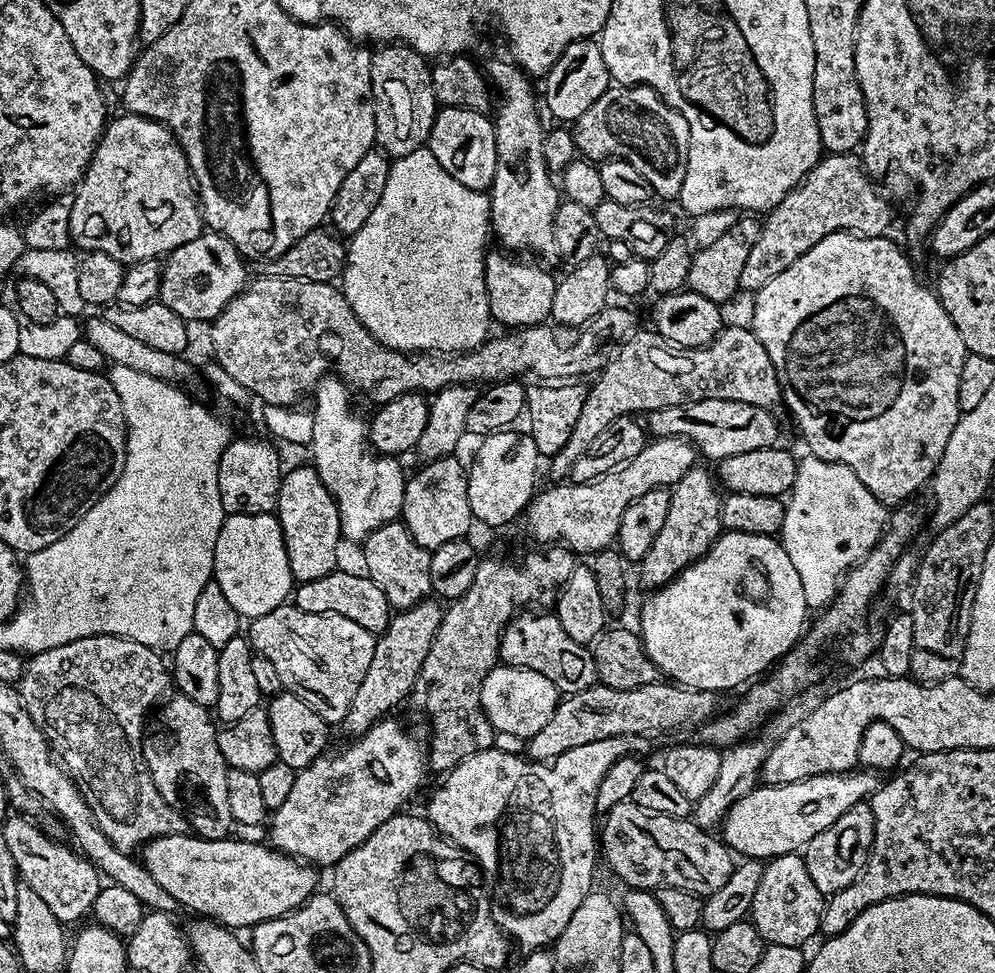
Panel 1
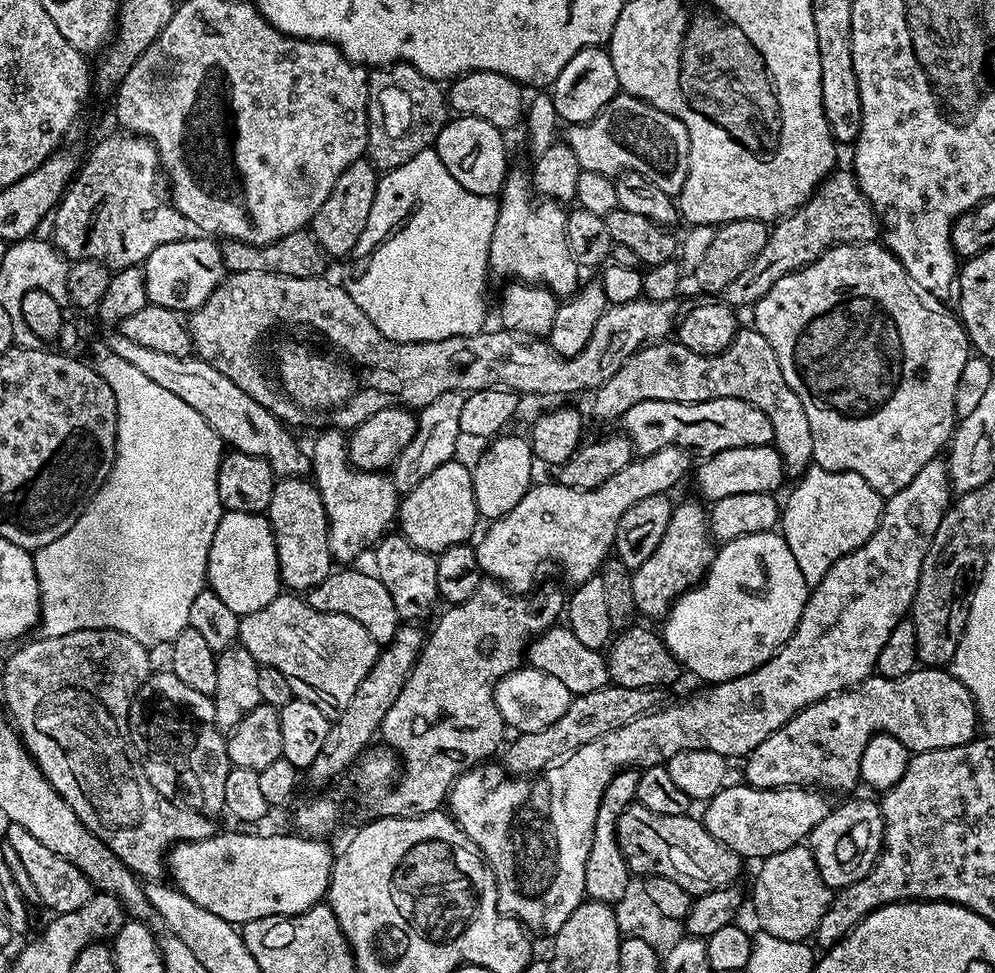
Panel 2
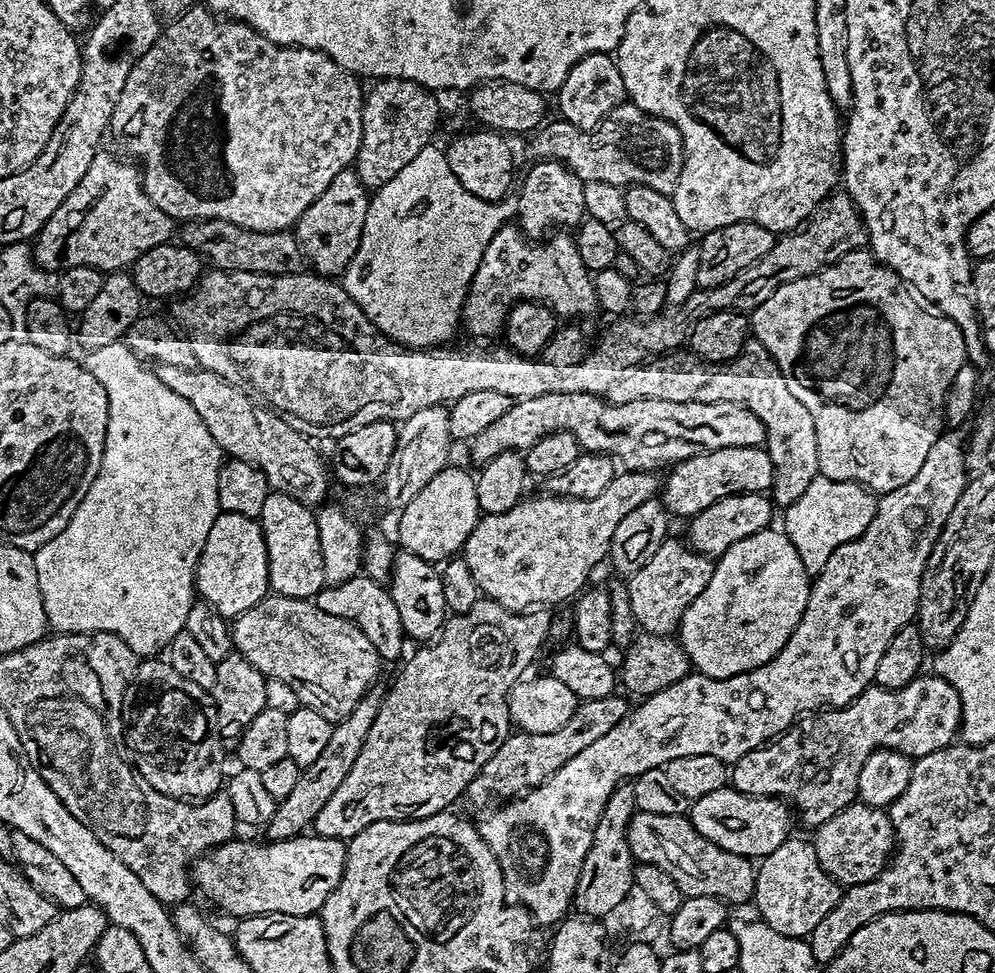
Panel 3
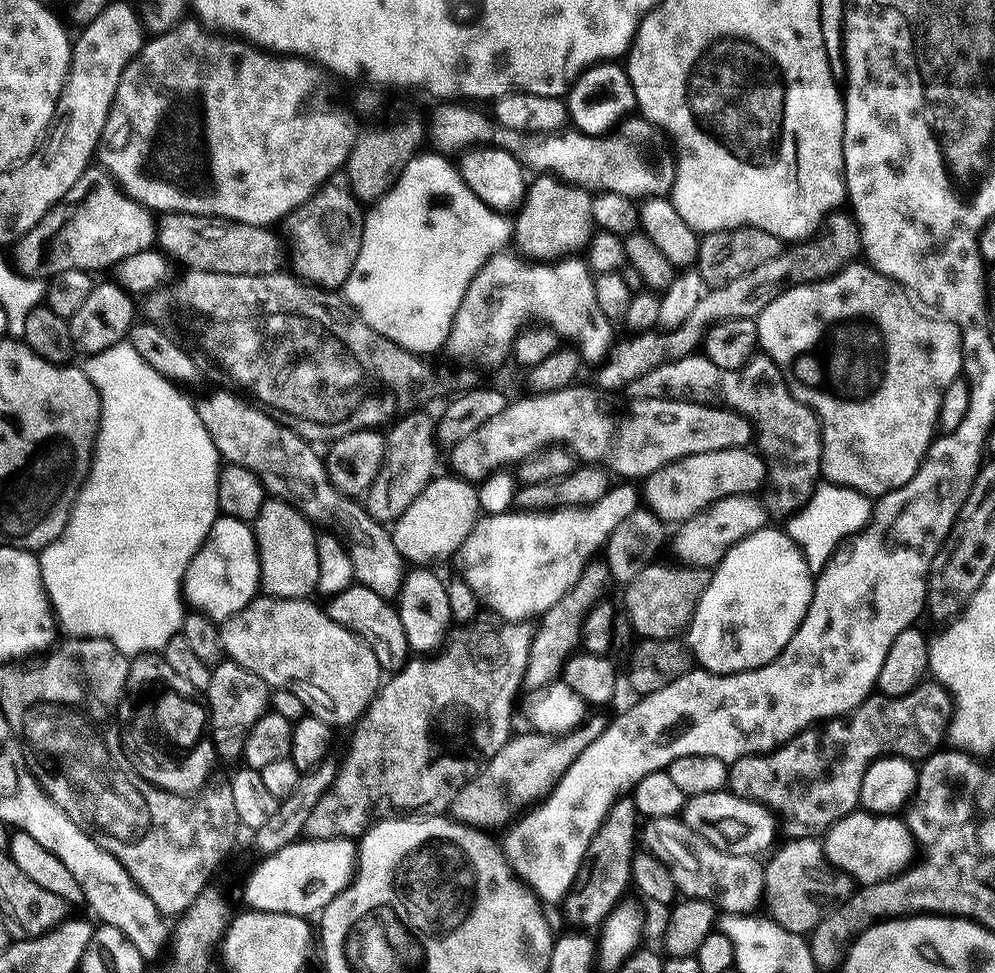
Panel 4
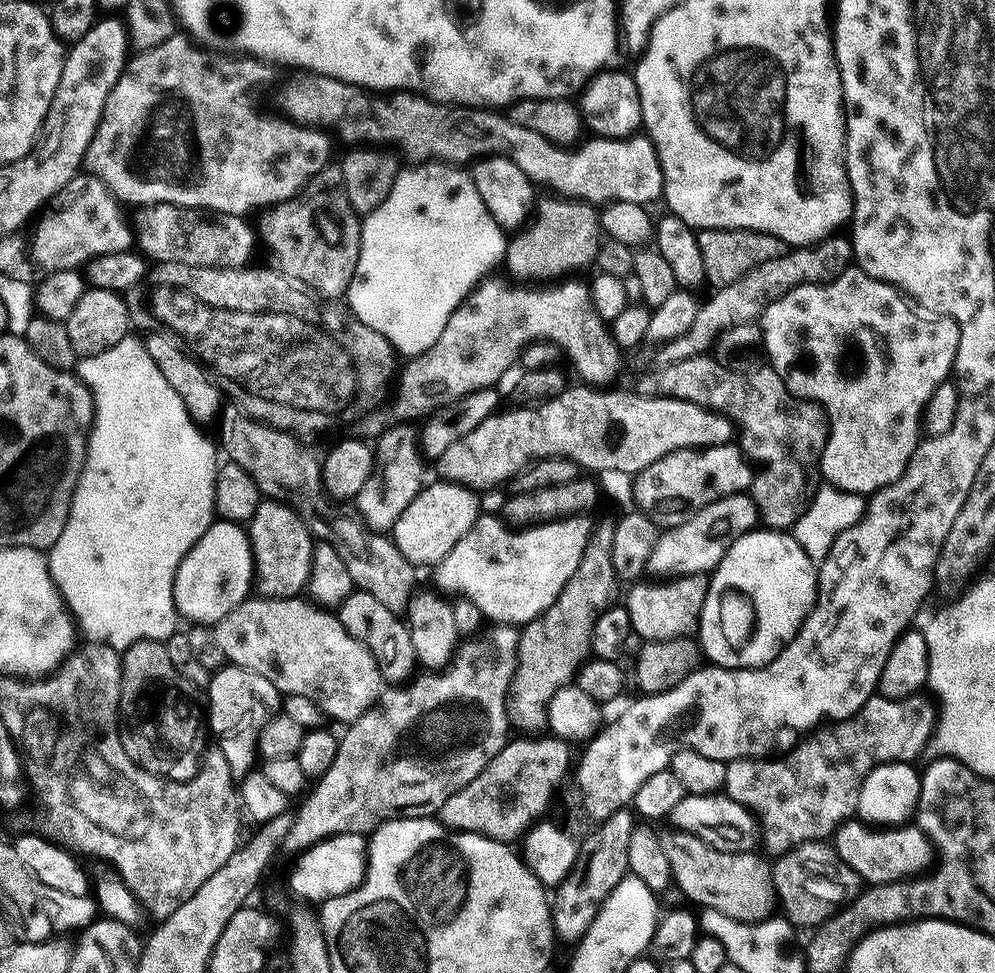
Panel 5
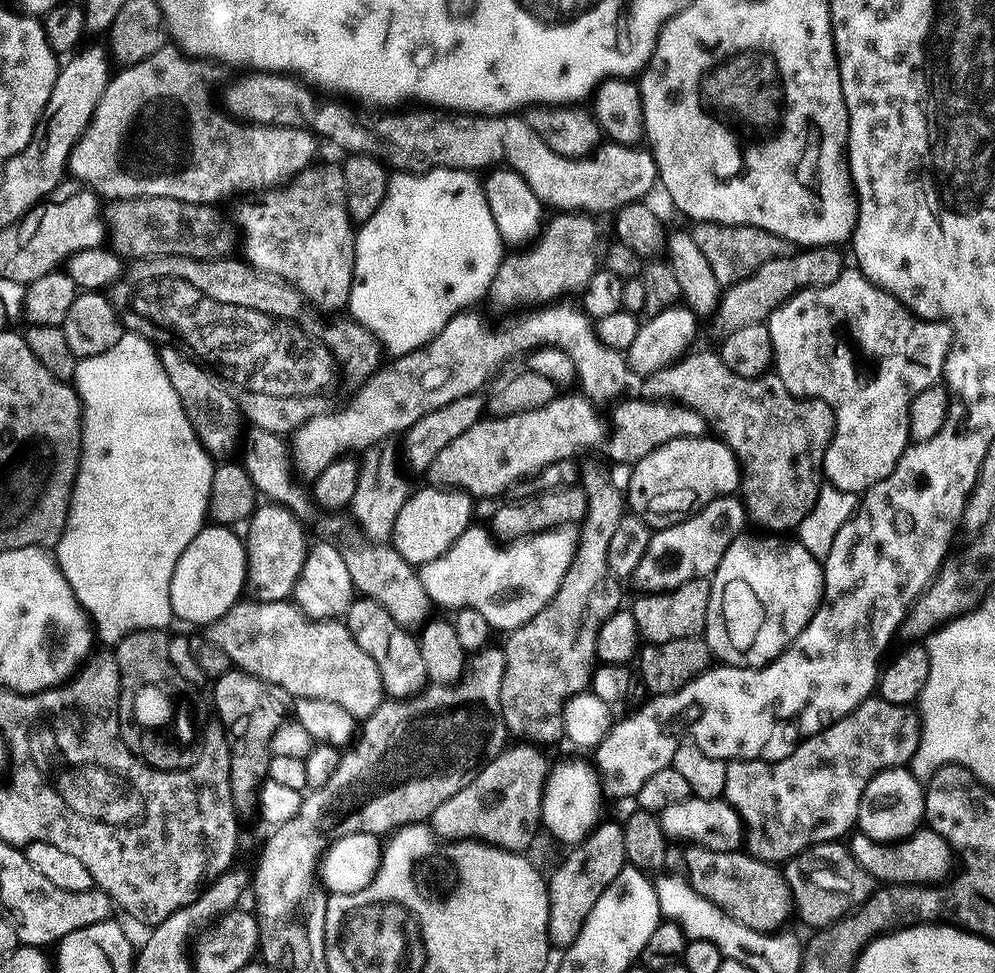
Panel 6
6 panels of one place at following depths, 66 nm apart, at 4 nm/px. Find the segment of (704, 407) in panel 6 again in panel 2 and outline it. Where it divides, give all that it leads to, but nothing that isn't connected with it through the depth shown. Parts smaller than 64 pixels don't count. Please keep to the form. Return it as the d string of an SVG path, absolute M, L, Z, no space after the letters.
M754 326L741 327L731 346L717 356L699 356L686 350L679 342L661 342L641 348L614 374L601 388L595 389L592 412L600 420L619 421L638 402L670 402L677 400L683 404L692 400L713 400L714 398L738 398L758 406L772 423L774 447L784 460L787 475L799 478L813 463L814 438L810 434L810 422L798 394L786 386L778 358Z

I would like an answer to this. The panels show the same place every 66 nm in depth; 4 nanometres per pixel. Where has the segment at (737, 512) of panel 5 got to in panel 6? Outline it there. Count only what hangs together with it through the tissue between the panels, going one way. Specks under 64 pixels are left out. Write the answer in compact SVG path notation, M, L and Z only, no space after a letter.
M739 495L720 496L716 500L710 501L701 512L687 516L682 522L672 524L668 528L662 528L651 533L646 552L642 555L642 560L638 562L637 568L630 577L631 583L636 583L640 587L641 593L651 594L669 592L691 580L711 577L722 562L726 550L736 541L737 536L745 531L744 524L746 525L746 513L743 499Z

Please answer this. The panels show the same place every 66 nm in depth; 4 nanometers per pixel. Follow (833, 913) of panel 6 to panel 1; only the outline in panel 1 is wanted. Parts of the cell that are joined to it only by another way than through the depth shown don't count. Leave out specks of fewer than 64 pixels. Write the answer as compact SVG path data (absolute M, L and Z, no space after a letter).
M791 852L775 856L764 864L762 882L758 882L758 890L754 893L750 923L756 927L765 945L800 948L812 935L820 932L825 903L824 893L814 886L810 870L806 870L803 855Z

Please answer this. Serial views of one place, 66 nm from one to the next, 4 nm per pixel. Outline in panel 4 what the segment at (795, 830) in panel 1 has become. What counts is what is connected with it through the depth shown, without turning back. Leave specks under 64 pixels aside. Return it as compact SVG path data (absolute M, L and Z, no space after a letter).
M731 790L687 797L682 819L686 826L690 826L690 830L694 830L694 834L718 846L718 850L743 856L759 857L760 852L767 853L773 847L774 834L777 835L778 832L775 817L768 809L755 804L753 800L735 796Z

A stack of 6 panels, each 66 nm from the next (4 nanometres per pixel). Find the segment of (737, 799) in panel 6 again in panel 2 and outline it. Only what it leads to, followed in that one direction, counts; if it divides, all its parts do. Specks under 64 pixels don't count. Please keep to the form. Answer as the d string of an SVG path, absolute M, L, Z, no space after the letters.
M918 666L910 674L893 680L873 674L846 692L838 692L835 696L827 696L825 700L809 704L794 718L790 718L790 722L774 730L766 742L748 753L743 761L742 780L752 788L810 788L828 794L848 792L855 784L861 783L862 750L866 750L866 742L870 742L877 732L898 738L898 742L902 742L909 753L915 754L968 744L977 739L976 728L978 717L974 698L970 690L966 690L966 686L962 686L962 682L952 676L951 671L940 666Z

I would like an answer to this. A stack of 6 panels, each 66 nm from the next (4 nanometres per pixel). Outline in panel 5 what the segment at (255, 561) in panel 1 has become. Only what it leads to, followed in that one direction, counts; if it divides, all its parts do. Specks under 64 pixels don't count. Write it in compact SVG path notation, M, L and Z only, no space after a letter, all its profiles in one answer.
M217 519L182 558L174 578L172 597L183 619L185 616L193 620L191 623L196 626L214 626L226 618L234 606L249 599L253 584L252 544L247 531L239 524Z

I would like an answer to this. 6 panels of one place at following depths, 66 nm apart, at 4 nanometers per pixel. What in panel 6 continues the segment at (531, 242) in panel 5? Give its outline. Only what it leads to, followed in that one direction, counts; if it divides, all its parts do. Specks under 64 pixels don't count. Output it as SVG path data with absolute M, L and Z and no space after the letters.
M560 212L559 214L545 223L540 235L536 238L534 245L529 247L527 250L516 250L511 254L505 255L504 259L500 261L498 270L494 274L492 279L492 285L488 287L488 296L490 300L493 300L500 308L524 308L520 310L532 310L537 306L552 306L557 303L561 298L568 298L571 292L576 292L576 294L583 293L586 282L590 282L590 278L596 272L598 267L598 254L596 258L596 224L591 215L585 214L583 212Z

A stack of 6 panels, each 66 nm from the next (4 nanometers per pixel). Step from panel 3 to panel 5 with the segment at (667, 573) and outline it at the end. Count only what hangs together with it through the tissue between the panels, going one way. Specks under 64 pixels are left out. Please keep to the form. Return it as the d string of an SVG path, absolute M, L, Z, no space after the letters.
M705 573L665 579L663 582L636 582L622 606L630 614L630 626L641 641L666 642L670 638L695 637L700 630L702 606L706 606L709 577Z

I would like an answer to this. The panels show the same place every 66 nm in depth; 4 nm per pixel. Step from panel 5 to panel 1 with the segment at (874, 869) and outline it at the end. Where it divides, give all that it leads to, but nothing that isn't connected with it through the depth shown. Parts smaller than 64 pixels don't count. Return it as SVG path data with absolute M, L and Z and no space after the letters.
M861 802L846 810L846 814L842 814L842 818L834 822L834 826L826 826L822 834L810 838L808 845L802 849L802 855L814 886L818 886L818 890L823 892L825 897L833 896L838 890L850 886L850 882L854 882L854 878L860 875L866 866L875 837L876 819L871 803Z

